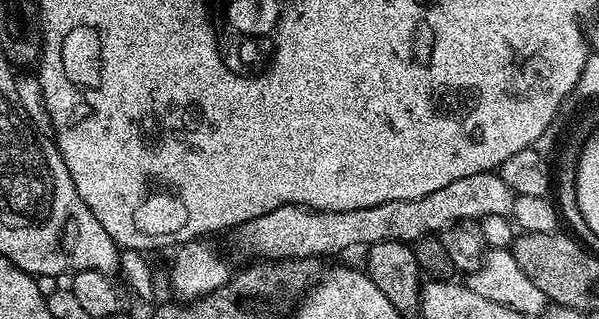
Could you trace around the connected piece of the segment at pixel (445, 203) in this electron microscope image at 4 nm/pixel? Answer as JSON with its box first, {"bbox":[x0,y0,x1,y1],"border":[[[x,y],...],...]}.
{"bbox":[239,171,514,259],"border":[[[483,171],[470,177],[462,177],[458,181],[450,181],[450,185],[442,185],[434,193],[426,193],[426,197],[403,199],[402,201],[386,201],[382,205],[374,205],[366,209],[350,209],[349,211],[314,211],[310,207],[296,207],[292,203],[282,205],[262,217],[254,217],[250,222],[239,228],[240,247],[249,251],[252,257],[264,259],[311,259],[324,255],[340,255],[351,247],[367,249],[374,243],[382,241],[398,241],[399,243],[415,244],[415,239],[423,235],[435,236],[454,223],[465,221],[481,221],[491,215],[507,216],[512,209],[514,196],[512,190],[502,181],[499,173]]]}

